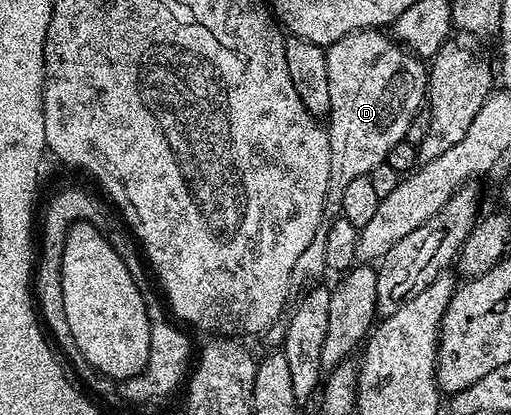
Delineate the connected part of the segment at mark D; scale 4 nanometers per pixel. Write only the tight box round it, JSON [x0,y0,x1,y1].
[290,29,427,291]

